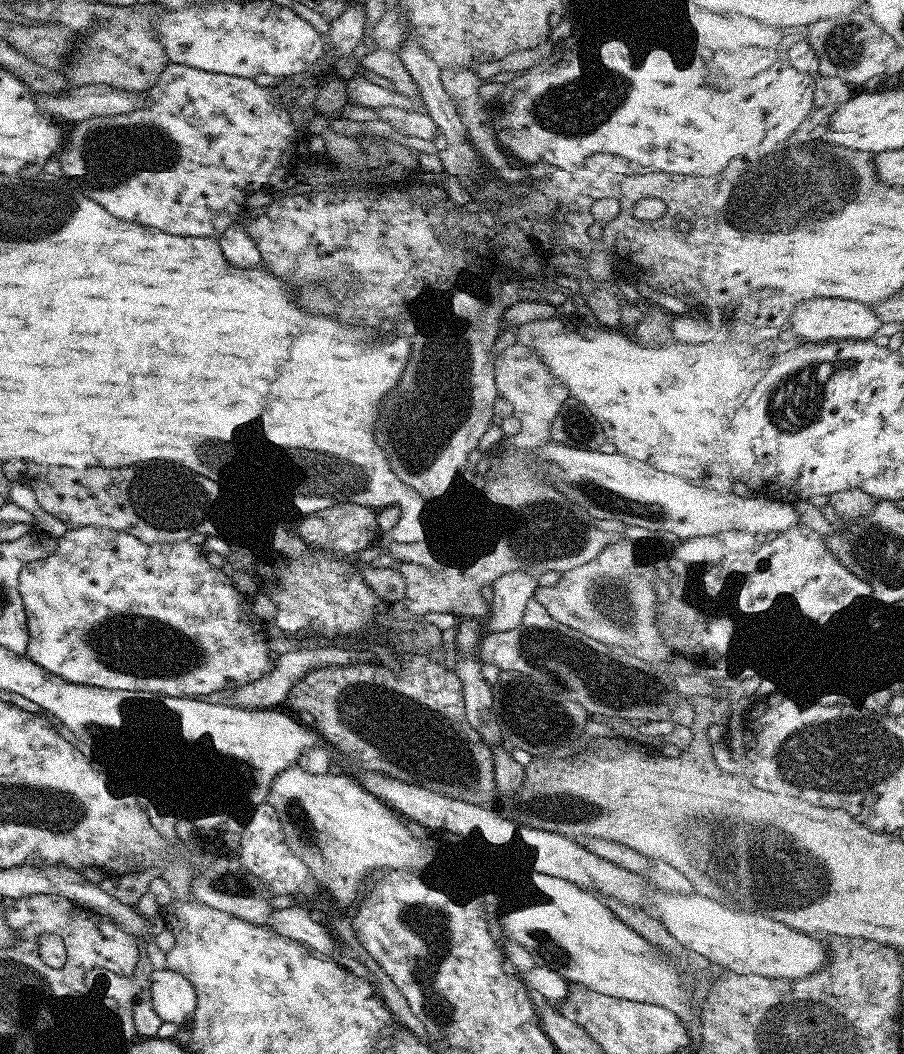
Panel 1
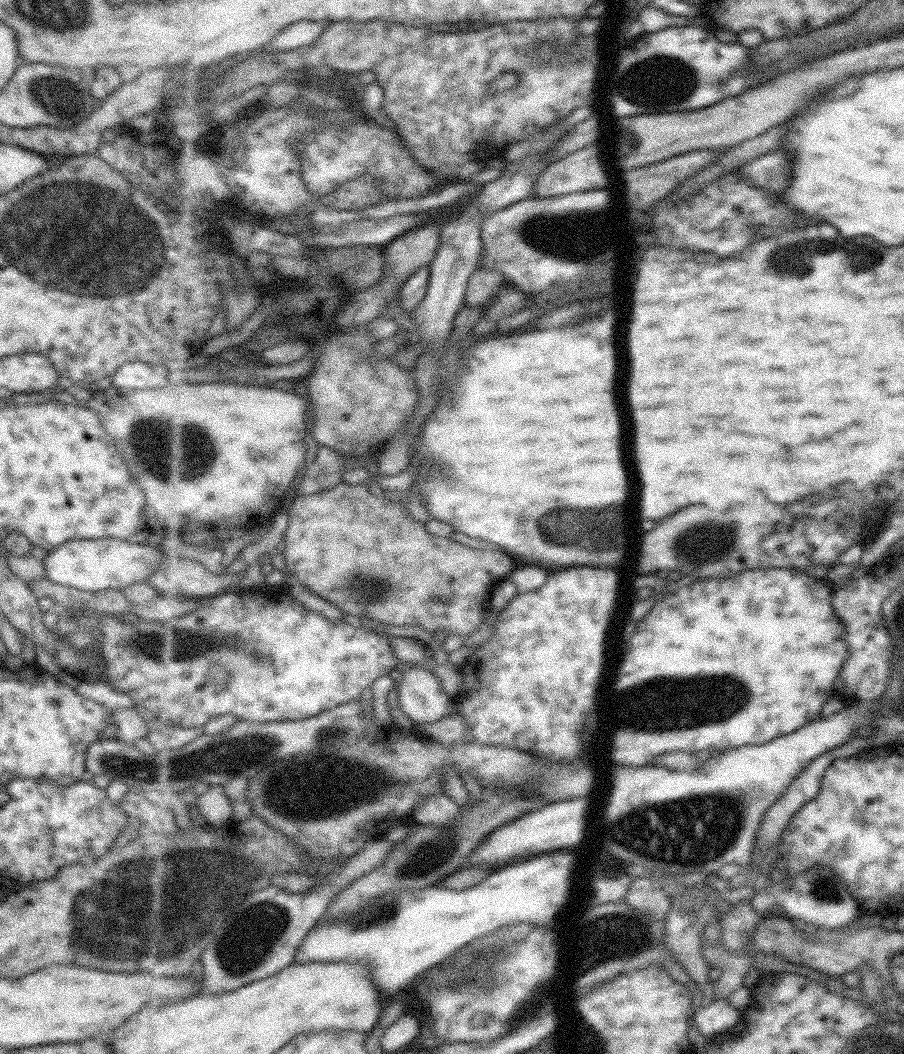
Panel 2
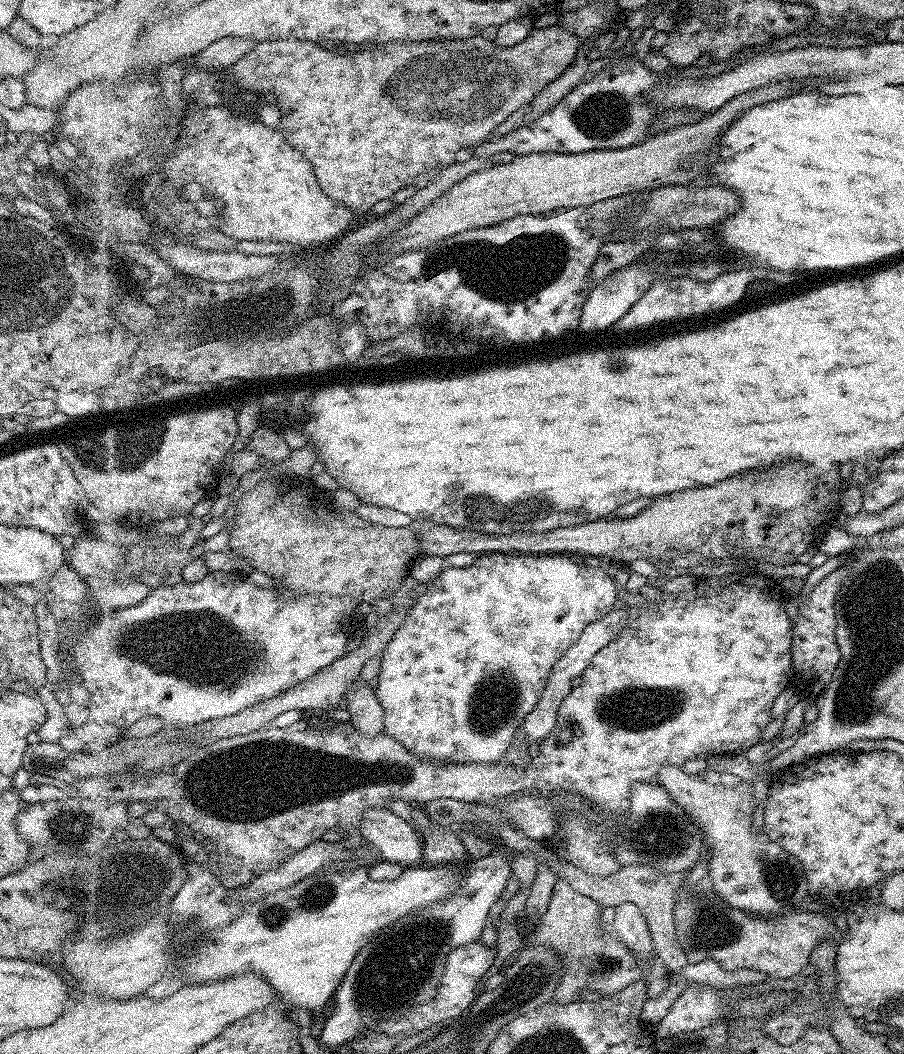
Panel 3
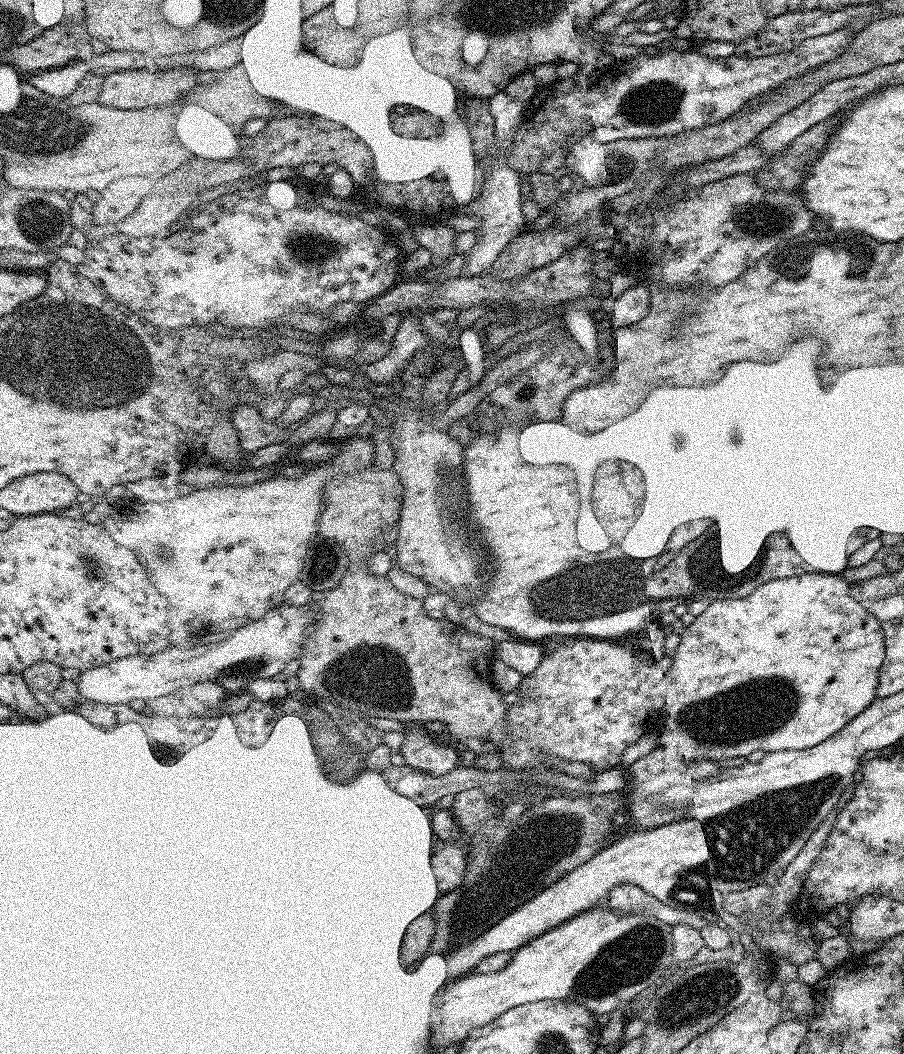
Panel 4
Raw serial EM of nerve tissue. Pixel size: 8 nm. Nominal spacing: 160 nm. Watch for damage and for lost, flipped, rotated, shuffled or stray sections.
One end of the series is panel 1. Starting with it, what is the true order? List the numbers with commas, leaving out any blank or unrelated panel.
1, 4, 2, 3

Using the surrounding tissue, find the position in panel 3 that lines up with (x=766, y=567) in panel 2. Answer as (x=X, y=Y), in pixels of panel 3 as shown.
(x=725, y=563)

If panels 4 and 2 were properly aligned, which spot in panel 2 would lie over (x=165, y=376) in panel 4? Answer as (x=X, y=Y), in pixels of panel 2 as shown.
(x=181, y=269)

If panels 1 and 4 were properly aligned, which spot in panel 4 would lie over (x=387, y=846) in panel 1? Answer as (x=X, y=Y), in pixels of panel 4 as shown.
(x=554, y=967)

